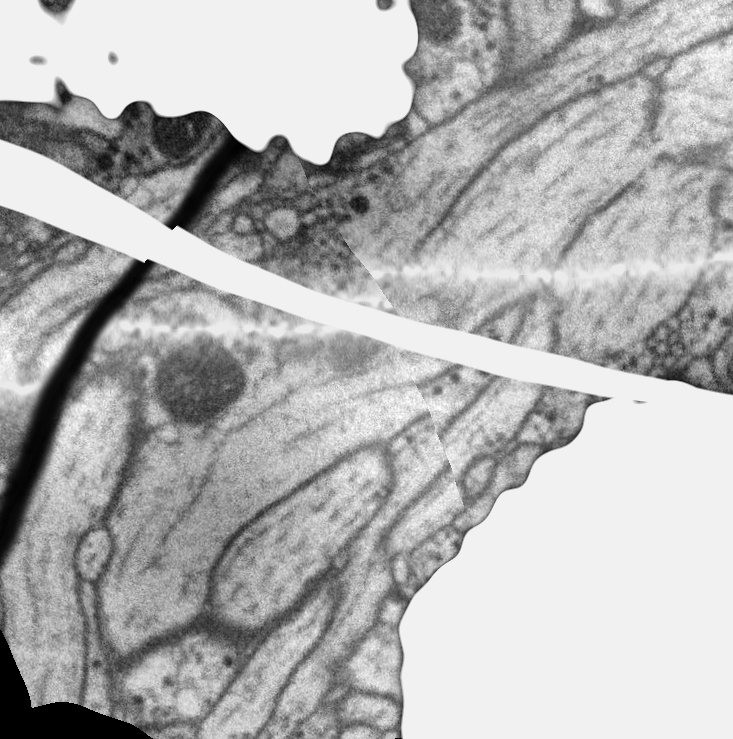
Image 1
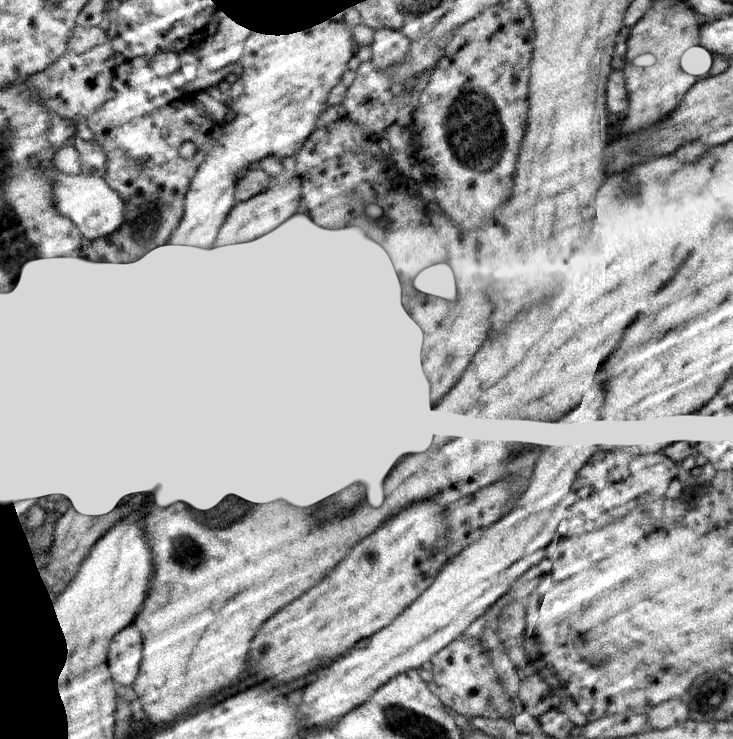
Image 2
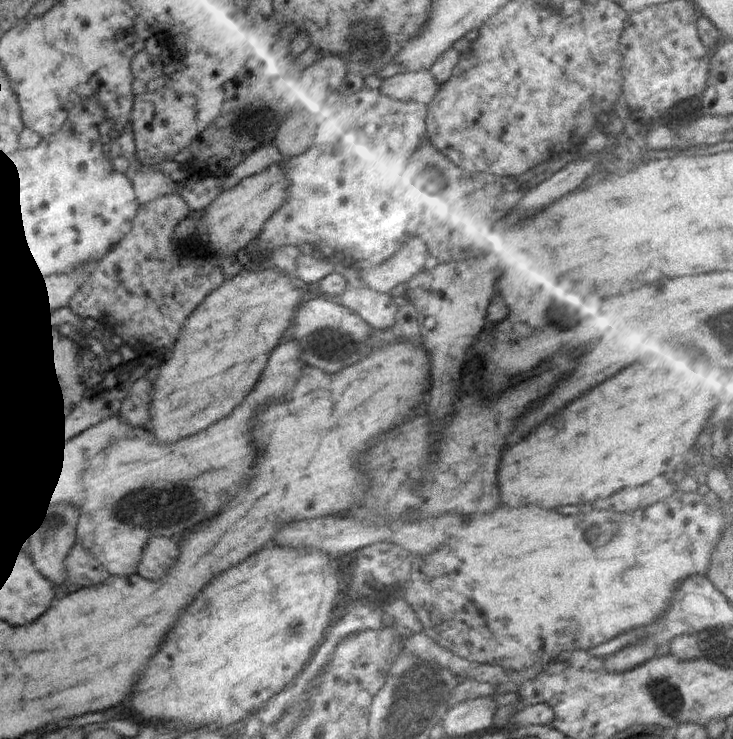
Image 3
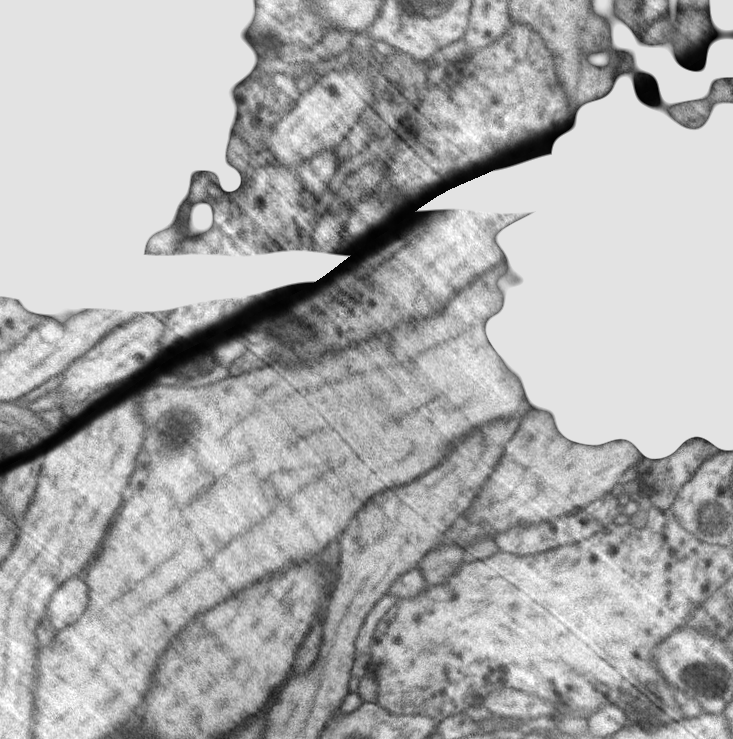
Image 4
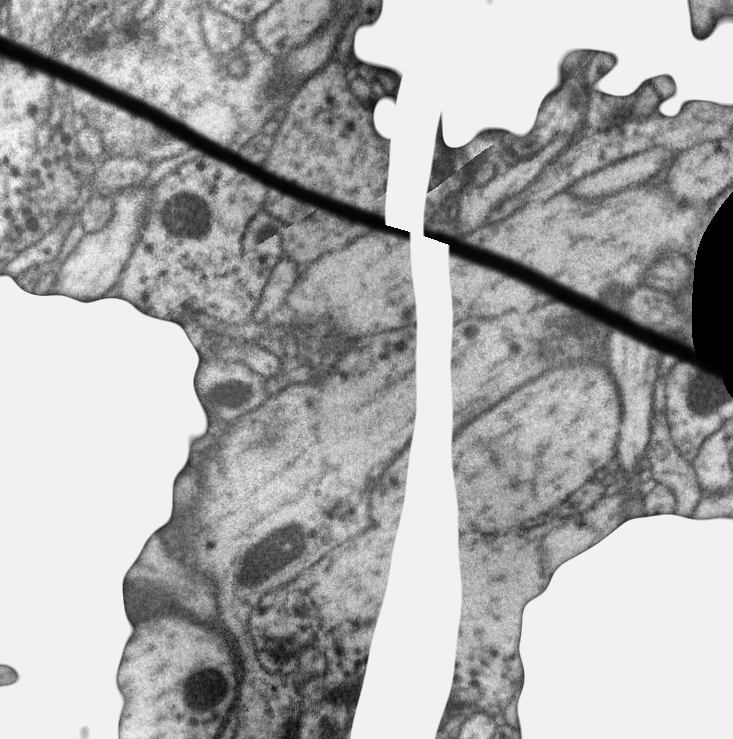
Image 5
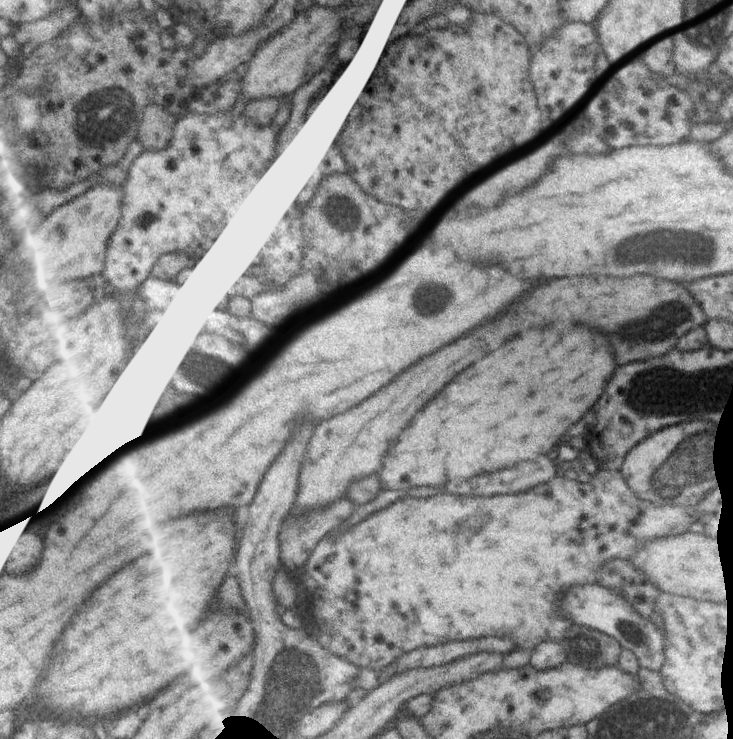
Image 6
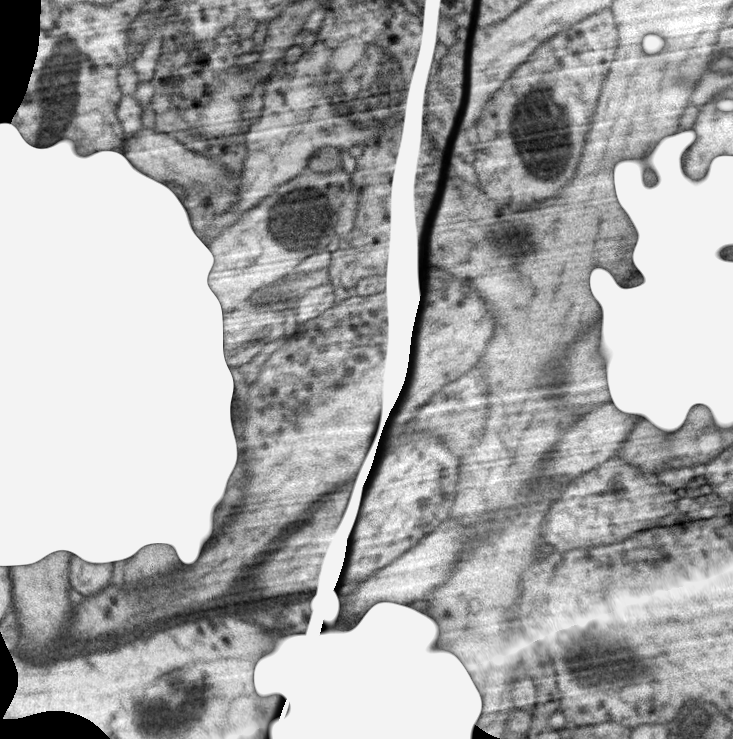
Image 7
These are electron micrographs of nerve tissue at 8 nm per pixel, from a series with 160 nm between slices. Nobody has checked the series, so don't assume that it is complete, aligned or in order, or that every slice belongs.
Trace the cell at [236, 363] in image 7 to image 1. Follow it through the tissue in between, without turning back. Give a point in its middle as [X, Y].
[236, 249]

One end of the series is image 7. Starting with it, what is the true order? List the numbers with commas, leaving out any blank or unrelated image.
7, 2, 1, 4, 6, 3, 5

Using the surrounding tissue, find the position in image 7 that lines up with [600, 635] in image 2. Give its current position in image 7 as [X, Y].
[590, 635]

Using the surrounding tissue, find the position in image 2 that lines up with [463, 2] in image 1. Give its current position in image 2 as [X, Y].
[501, 118]

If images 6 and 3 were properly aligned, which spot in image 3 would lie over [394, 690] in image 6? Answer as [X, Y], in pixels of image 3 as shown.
[525, 694]

